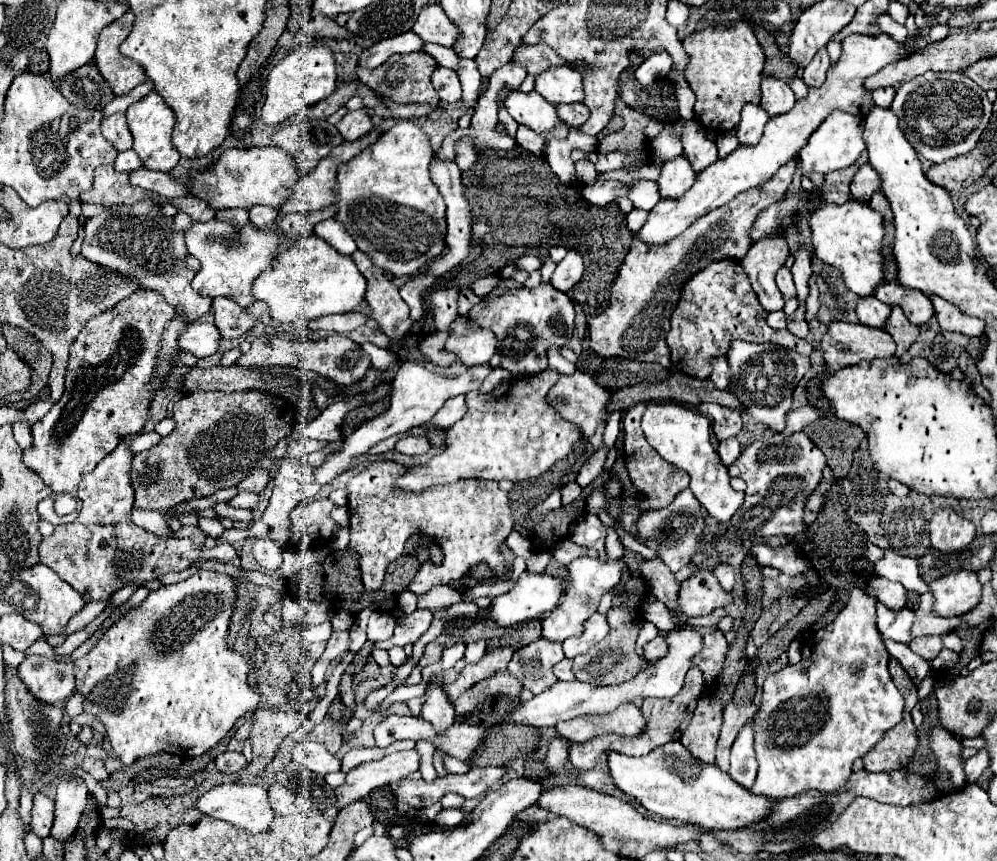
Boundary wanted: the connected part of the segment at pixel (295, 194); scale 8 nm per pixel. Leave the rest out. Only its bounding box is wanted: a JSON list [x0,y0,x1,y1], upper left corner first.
[279,132,379,214]

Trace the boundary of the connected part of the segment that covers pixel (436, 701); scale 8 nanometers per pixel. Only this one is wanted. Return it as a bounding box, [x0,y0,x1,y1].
[423,682,455,734]

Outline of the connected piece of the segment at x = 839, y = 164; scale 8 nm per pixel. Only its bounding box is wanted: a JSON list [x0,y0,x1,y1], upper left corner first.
[799,112,867,172]

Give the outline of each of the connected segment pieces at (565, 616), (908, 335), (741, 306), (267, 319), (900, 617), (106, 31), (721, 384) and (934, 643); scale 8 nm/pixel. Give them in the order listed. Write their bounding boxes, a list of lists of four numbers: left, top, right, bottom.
[[541,556,623,642],[883,306,919,358],[667,262,811,378],[247,300,273,324],[877,602,913,644],[95,10,147,96],[709,358,731,390],[909,636,943,660]]

